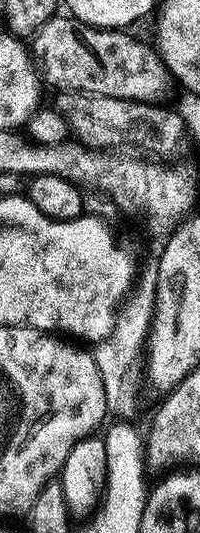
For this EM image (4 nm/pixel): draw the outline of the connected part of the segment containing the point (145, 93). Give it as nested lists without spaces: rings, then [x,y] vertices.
[[[53,16],[36,31],[34,41],[40,45],[38,70],[43,81],[53,86],[53,91],[80,91],[83,94],[94,94],[102,97],[131,98],[138,102],[155,103],[164,94],[170,83],[170,75],[164,59],[151,45],[135,42],[127,38],[127,33],[117,32],[112,28],[97,28],[78,22],[71,16]]]

